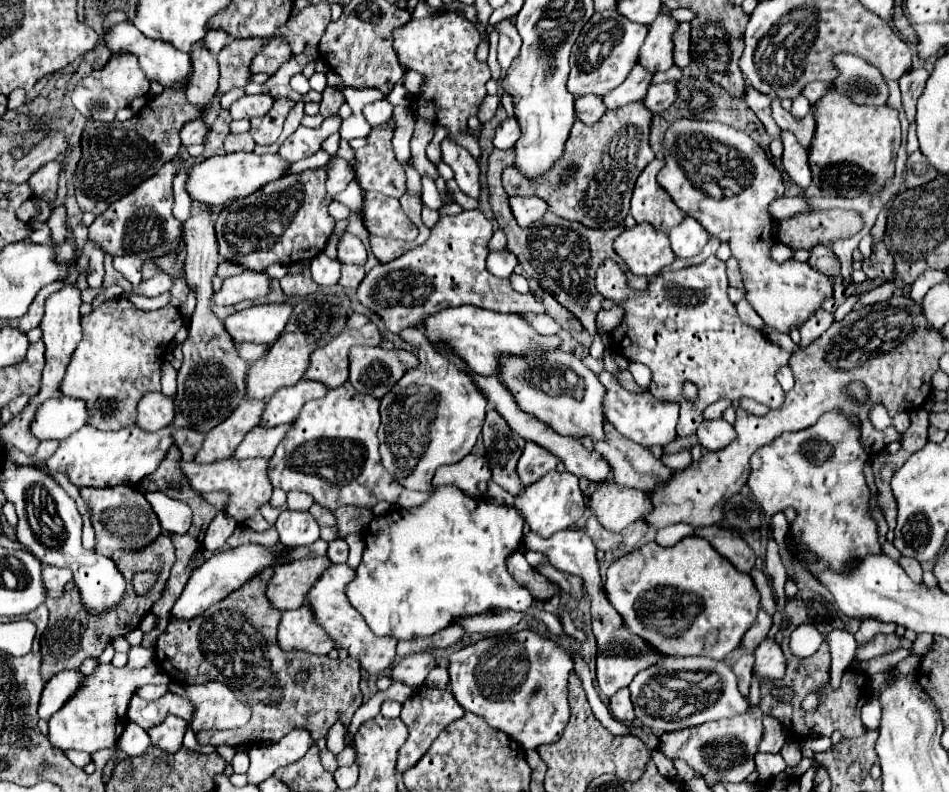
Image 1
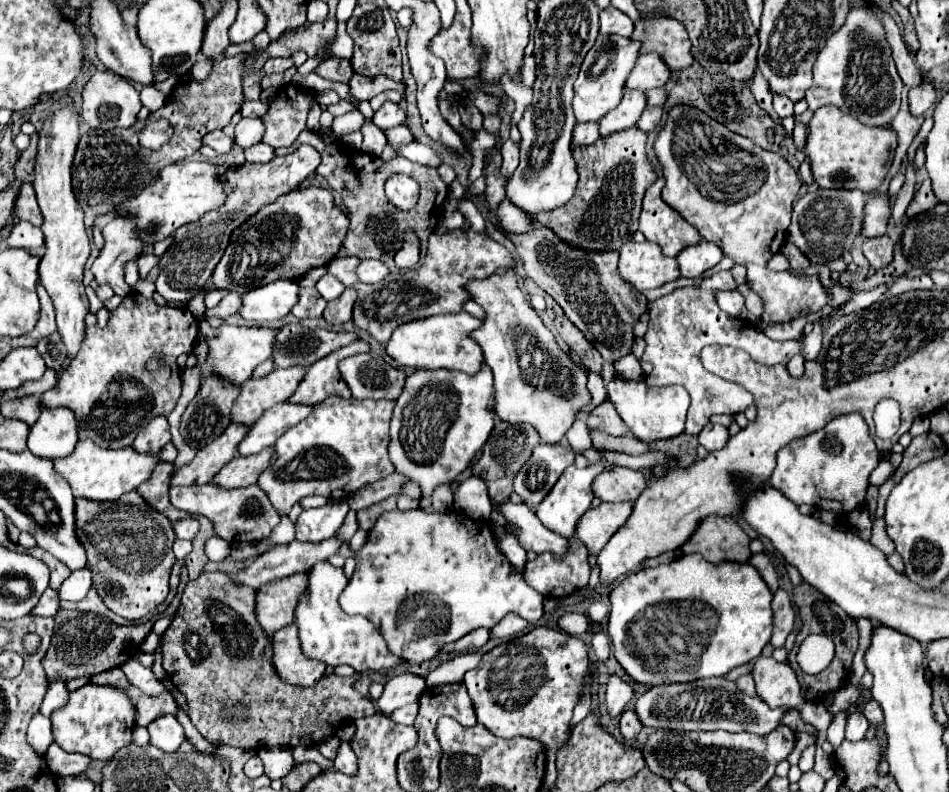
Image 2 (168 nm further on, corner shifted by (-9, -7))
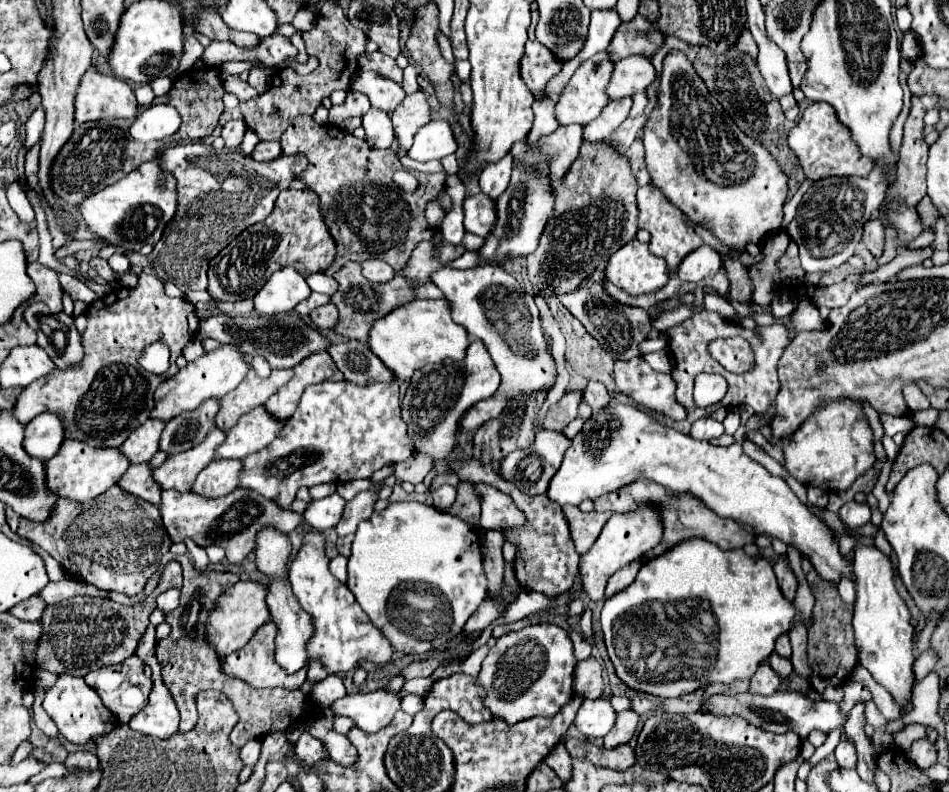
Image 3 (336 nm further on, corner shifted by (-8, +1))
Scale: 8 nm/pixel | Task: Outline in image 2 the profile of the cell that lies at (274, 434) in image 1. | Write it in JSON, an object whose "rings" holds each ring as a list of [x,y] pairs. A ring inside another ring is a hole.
{"rings":[[[272,448],[260,452],[260,456],[248,456],[248,458],[238,456],[212,478],[212,484],[228,490],[256,484],[256,476],[260,476],[260,472],[268,466],[270,456],[272,456]]]}

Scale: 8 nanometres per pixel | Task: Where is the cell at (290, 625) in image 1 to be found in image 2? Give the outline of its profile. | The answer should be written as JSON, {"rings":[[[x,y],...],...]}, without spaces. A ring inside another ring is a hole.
{"rings":[[[296,624],[284,626],[270,640],[272,666],[282,682],[294,686],[314,686],[326,670],[326,664],[318,660],[304,660],[300,652],[300,640],[296,640]]]}

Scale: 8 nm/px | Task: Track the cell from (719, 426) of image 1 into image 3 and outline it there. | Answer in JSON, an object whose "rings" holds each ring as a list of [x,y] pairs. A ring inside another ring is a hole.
{"rings":[[[711,416],[697,420],[691,428],[691,436],[695,440],[713,440],[713,438],[719,438],[721,434],[723,434],[723,424],[713,420]]]}

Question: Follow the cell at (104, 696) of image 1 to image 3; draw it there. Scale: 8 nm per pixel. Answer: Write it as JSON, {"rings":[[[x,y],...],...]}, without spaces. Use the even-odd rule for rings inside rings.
{"rings":[[[59,674],[57,682],[51,688],[47,688],[43,708],[51,716],[51,720],[57,724],[61,736],[65,736],[73,744],[93,742],[97,736],[111,732],[119,724],[115,716],[105,708],[99,694],[91,686],[87,686],[83,678],[75,678],[67,674]]]}

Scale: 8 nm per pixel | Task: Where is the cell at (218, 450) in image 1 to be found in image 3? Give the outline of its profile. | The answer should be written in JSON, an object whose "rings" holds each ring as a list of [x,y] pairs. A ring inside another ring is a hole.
{"rings":[[[213,428],[201,444],[187,452],[169,456],[159,468],[155,468],[155,480],[163,490],[191,490],[191,484],[195,484],[195,476],[215,458],[215,448],[219,448],[223,440],[225,434],[219,428]]]}

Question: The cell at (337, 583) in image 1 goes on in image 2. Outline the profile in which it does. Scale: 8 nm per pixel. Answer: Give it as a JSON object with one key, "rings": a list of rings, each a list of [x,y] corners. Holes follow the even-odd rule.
{"rings":[[[318,562],[310,568],[306,590],[300,596],[294,610],[294,624],[298,626],[302,654],[306,658],[324,662],[332,668],[348,664],[356,672],[386,672],[394,668],[400,662],[400,658],[388,652],[388,646],[380,636],[378,628],[364,616],[348,616],[340,608],[338,596],[346,588],[346,584],[348,578],[344,576],[342,568],[336,568],[330,562]]]}

